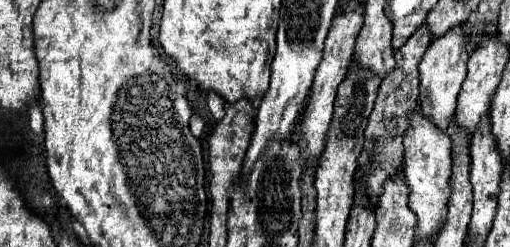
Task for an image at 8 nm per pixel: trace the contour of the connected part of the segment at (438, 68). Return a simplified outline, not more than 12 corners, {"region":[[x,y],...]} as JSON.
{"region":[[464,25],[430,43],[420,107],[442,131],[466,79]]}

